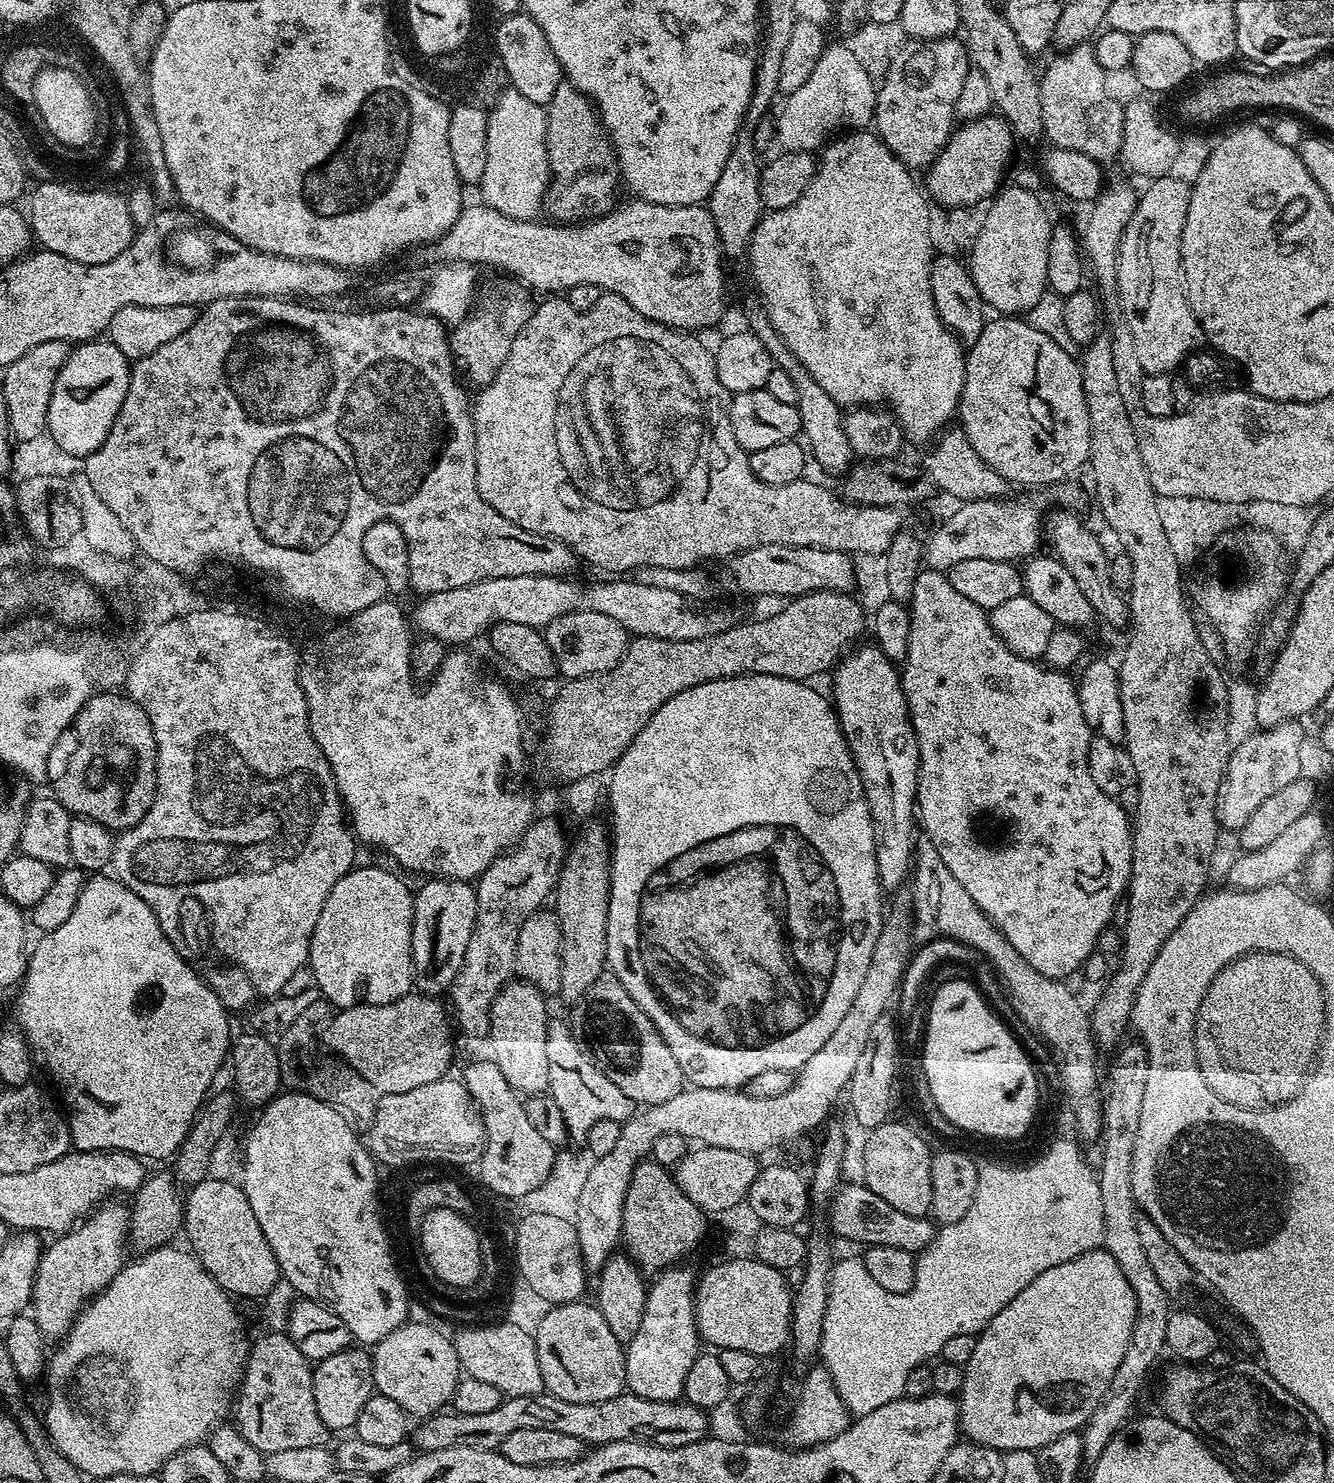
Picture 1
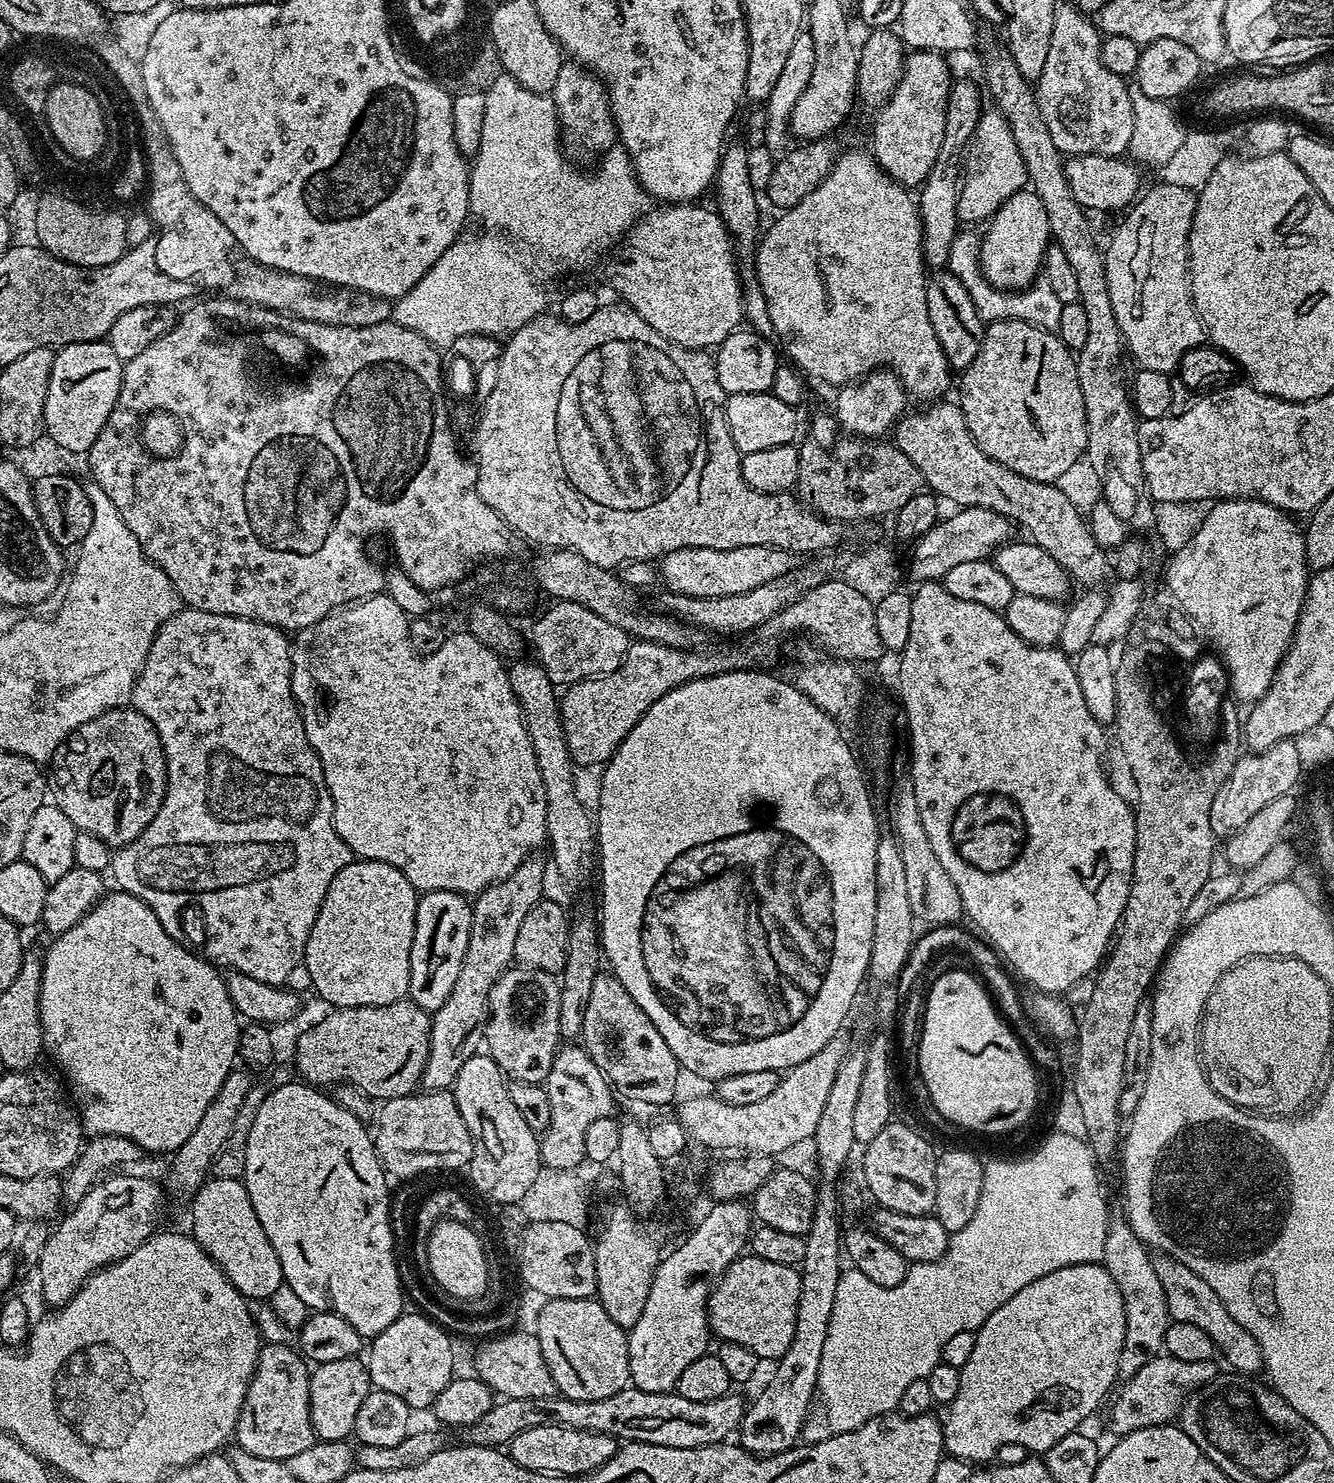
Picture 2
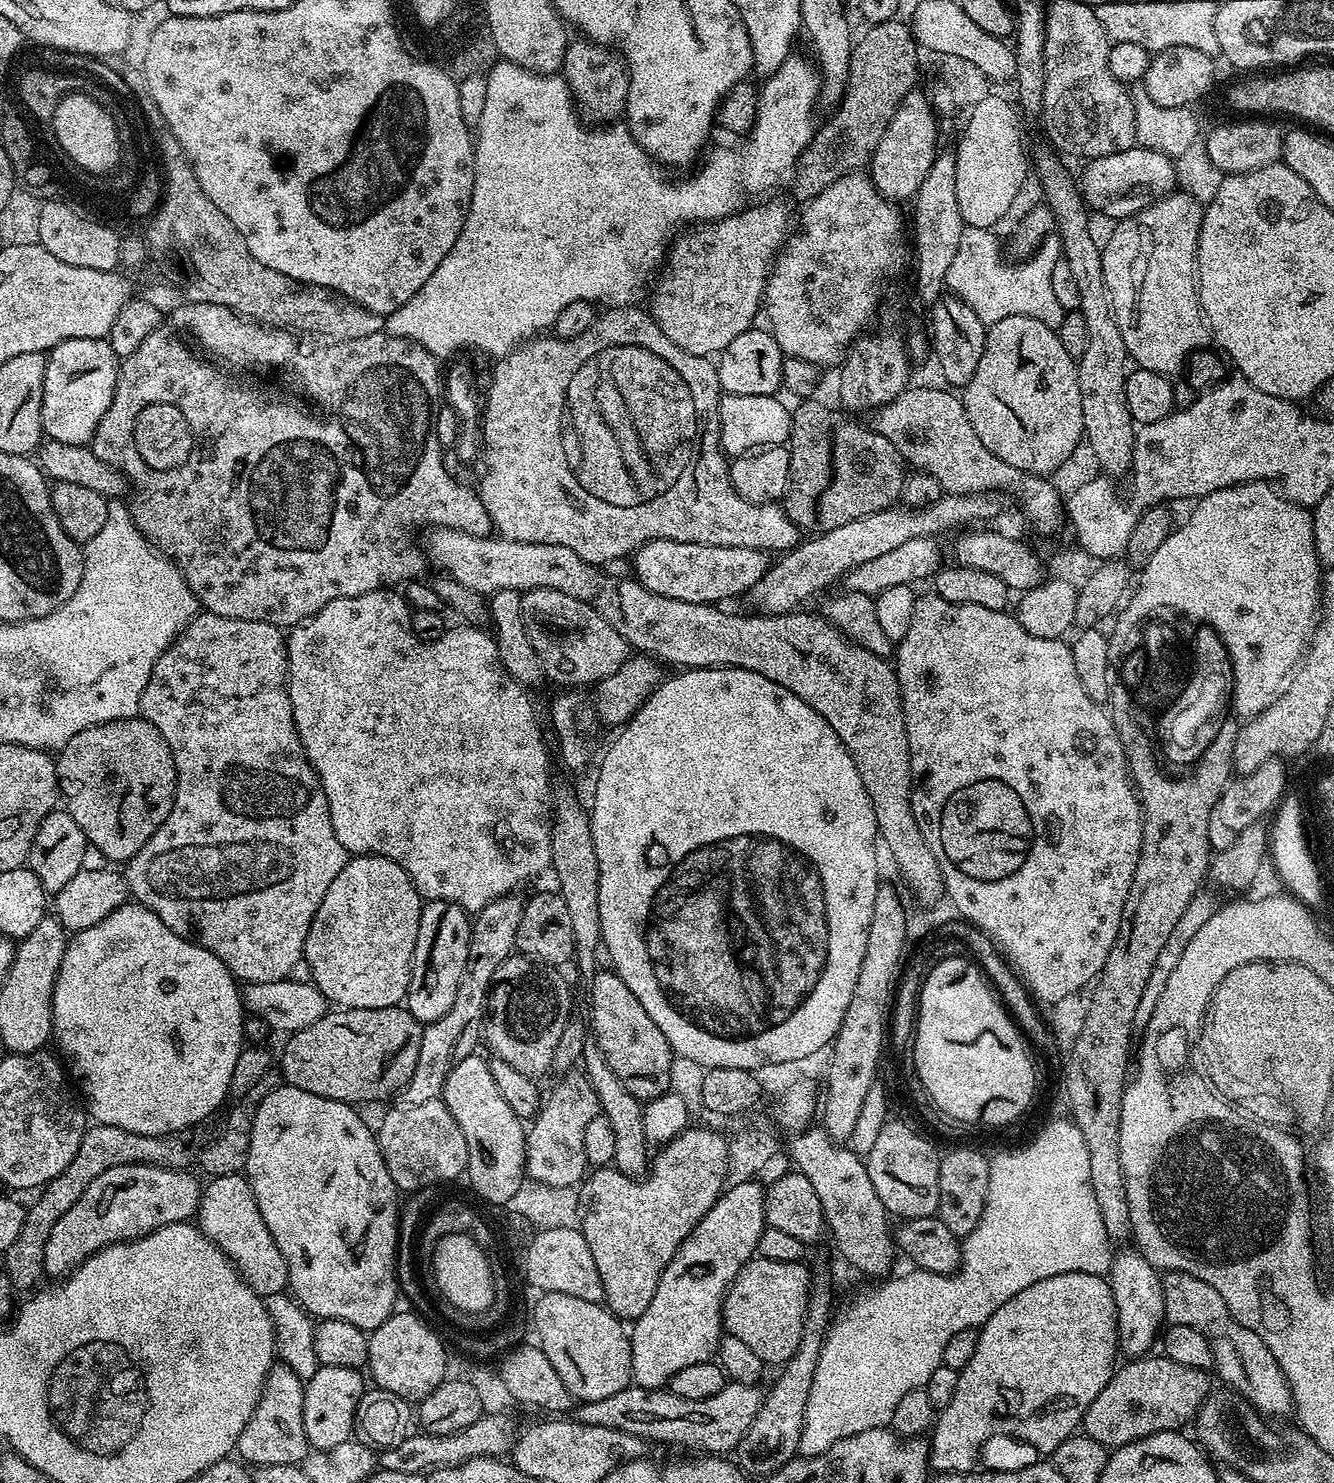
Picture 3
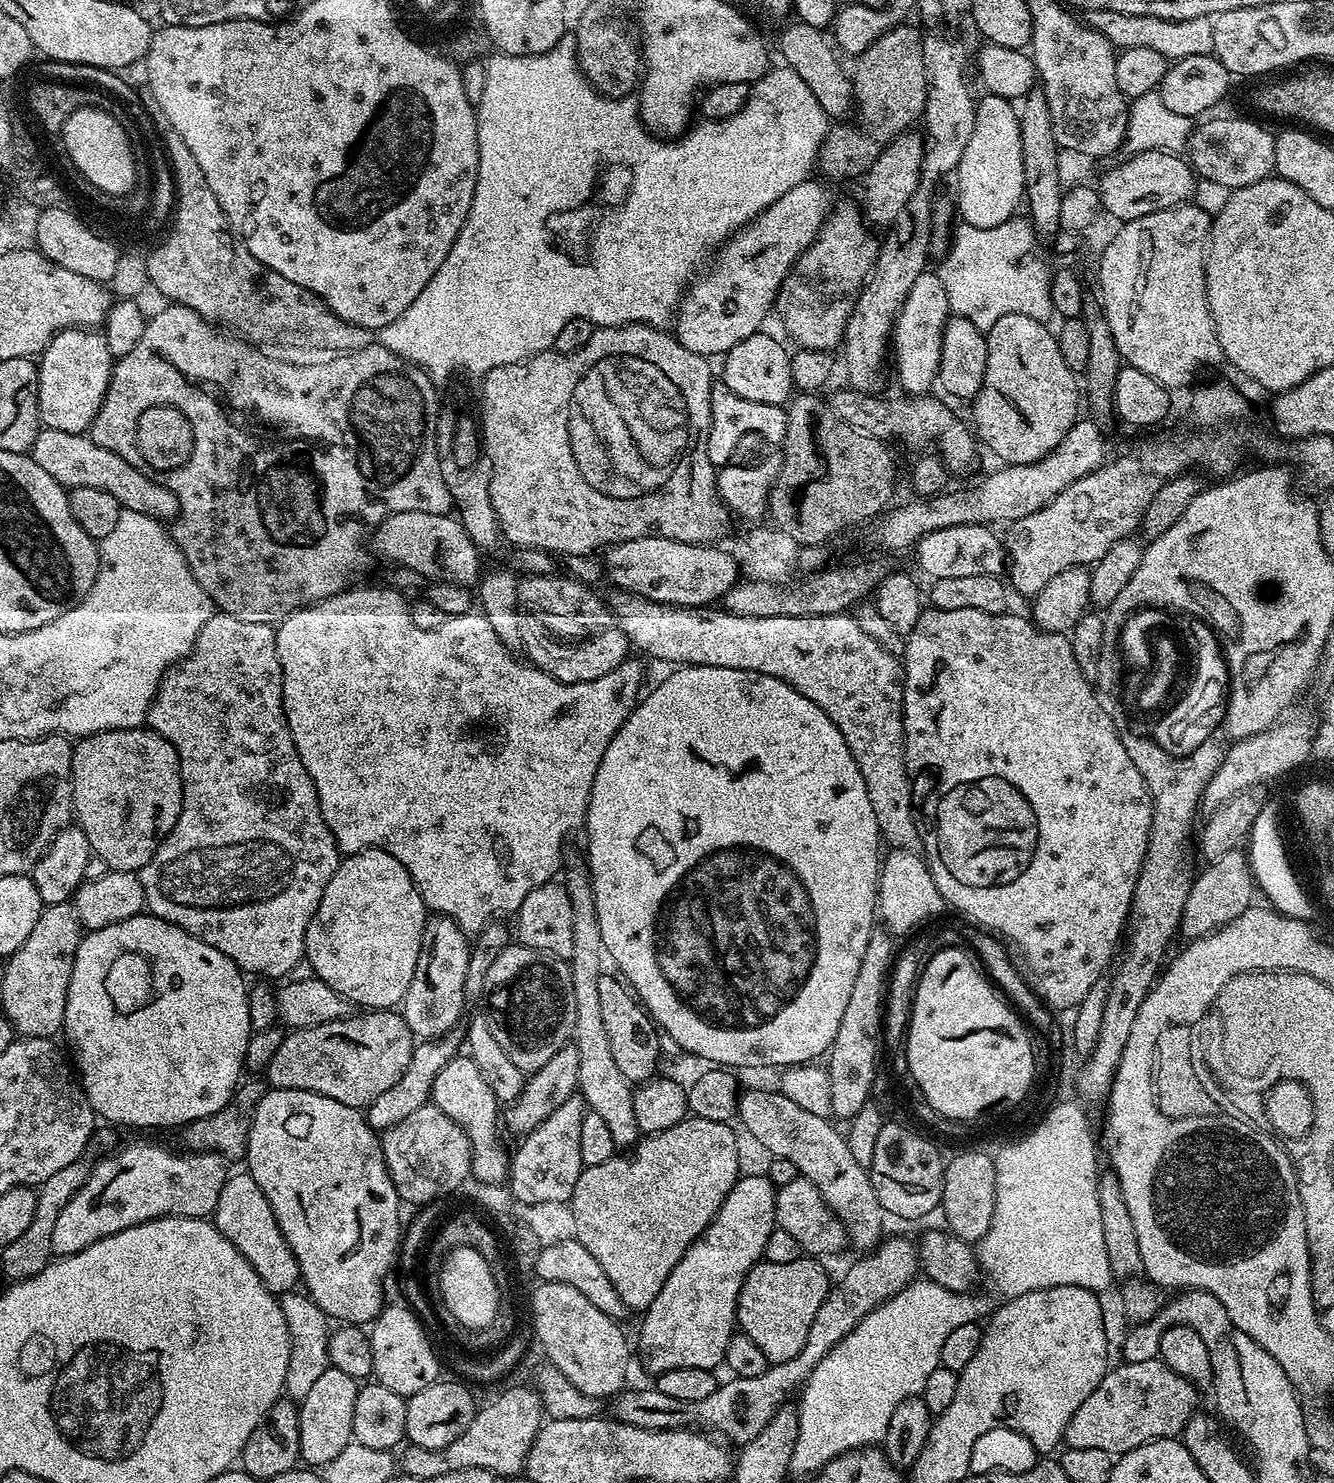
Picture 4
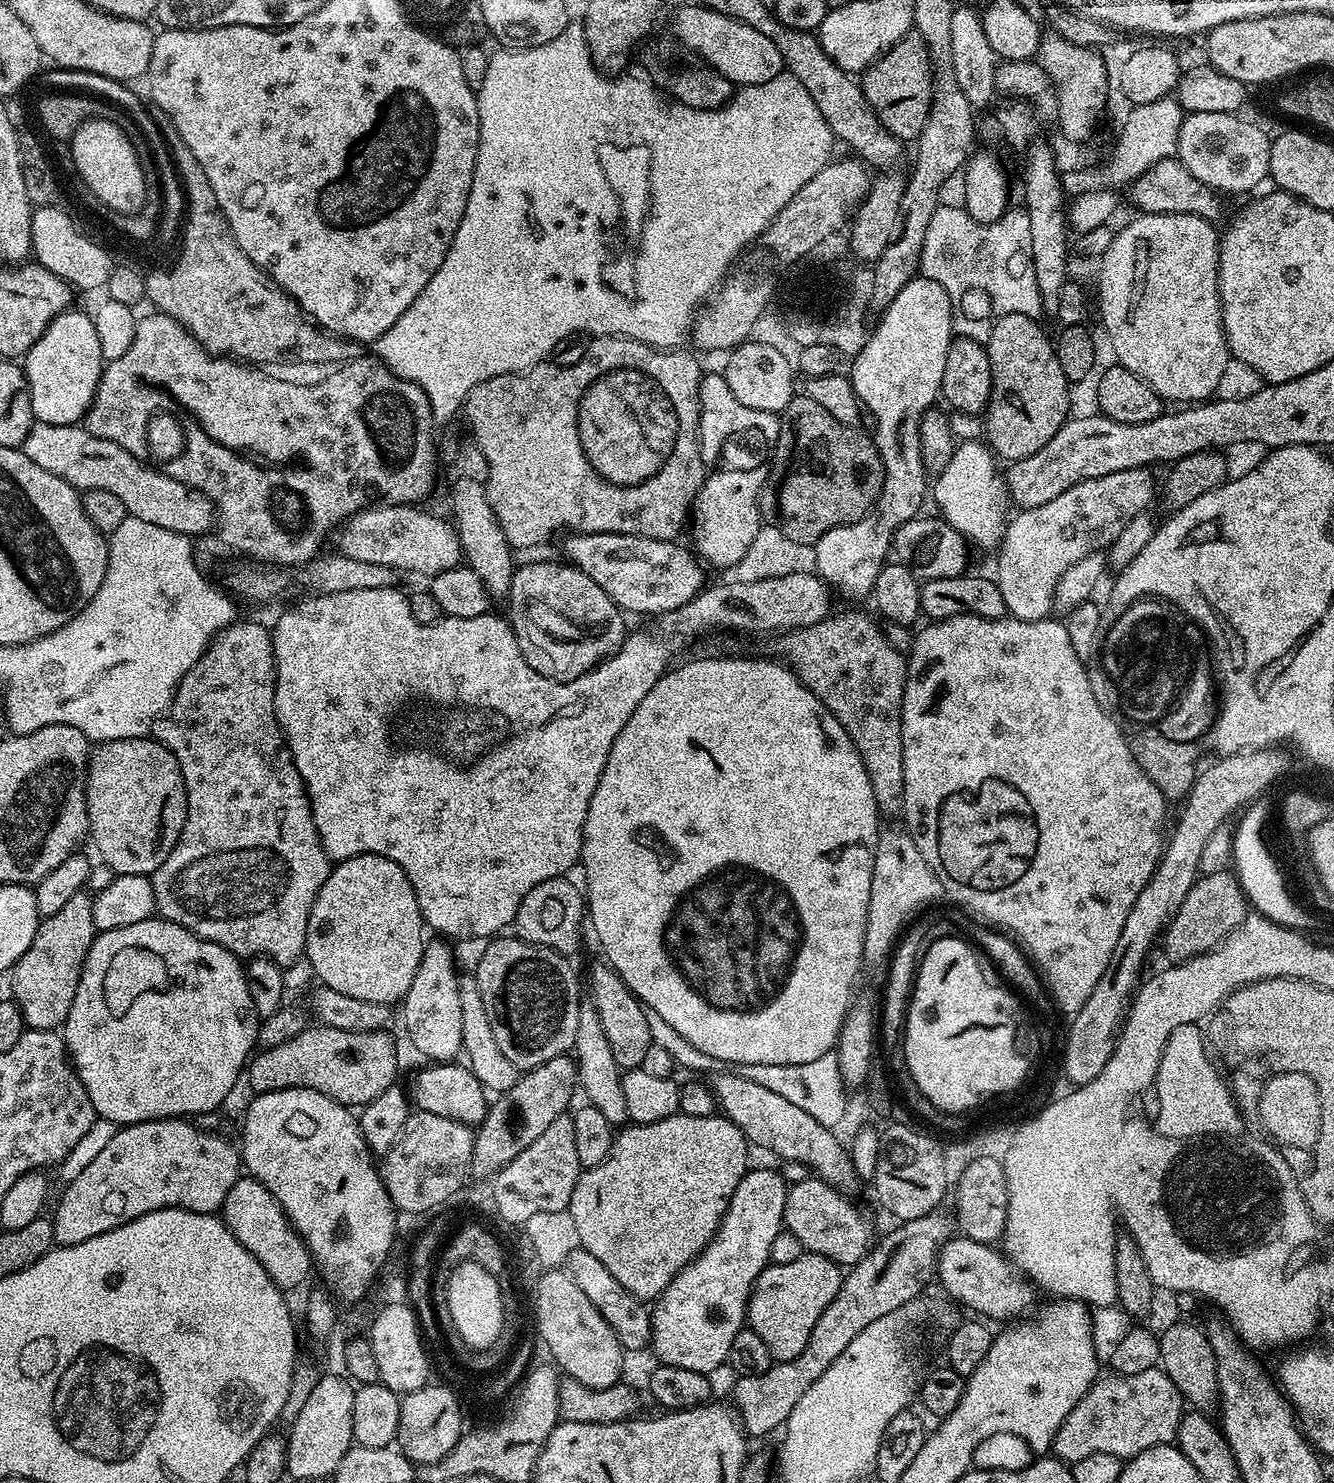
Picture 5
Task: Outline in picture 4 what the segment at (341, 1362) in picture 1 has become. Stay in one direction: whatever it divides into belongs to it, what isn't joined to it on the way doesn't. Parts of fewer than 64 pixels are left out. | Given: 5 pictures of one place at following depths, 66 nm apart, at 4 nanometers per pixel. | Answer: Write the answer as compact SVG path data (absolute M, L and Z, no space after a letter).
M329 1366L315 1380L310 1394L299 1401L300 1413L300 1460L308 1466L323 1466L345 1450L353 1441L352 1427L354 1426L354 1398L358 1382L350 1378L350 1374L342 1374L342 1370Z

